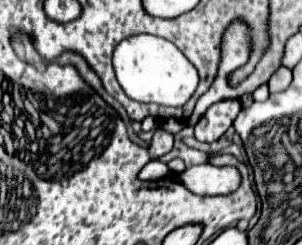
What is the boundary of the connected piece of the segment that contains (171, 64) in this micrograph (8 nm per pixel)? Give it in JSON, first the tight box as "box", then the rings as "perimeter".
{"box":[114,34,200,106],"perimeter":[[[136,34],[122,40],[114,50],[114,70],[128,98],[160,106],[184,106],[200,82],[192,62],[172,42],[152,34]]]}

